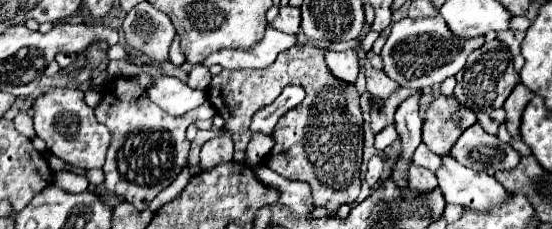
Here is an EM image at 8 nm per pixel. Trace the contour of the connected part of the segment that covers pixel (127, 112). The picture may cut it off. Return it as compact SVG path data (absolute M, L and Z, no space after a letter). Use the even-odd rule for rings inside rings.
M117 77L109 81L95 107L97 121L107 125L113 137L103 165L105 191L133 203L137 209L147 209L157 193L173 183L187 161L189 141L185 139L185 129L197 119L211 119L213 115L215 111L207 101L181 117L173 117L149 99L147 89L141 87L135 77Z

